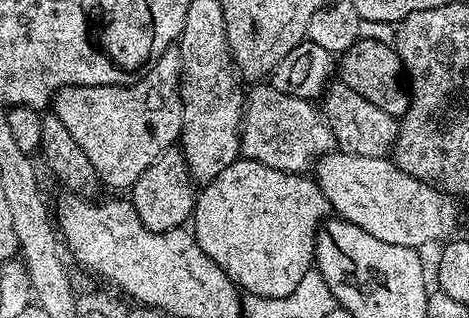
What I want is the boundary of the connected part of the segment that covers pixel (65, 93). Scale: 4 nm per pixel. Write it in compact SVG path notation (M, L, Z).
M173 45L157 61L152 63L134 83L125 87L62 87L55 94L53 100L53 113L63 124L69 128L69 133L85 149L85 157L93 165L100 184L107 187L123 187L130 189L161 157L161 153L172 150L178 144L179 134L183 131L183 106L179 96L179 78L181 77L181 53L178 46Z

